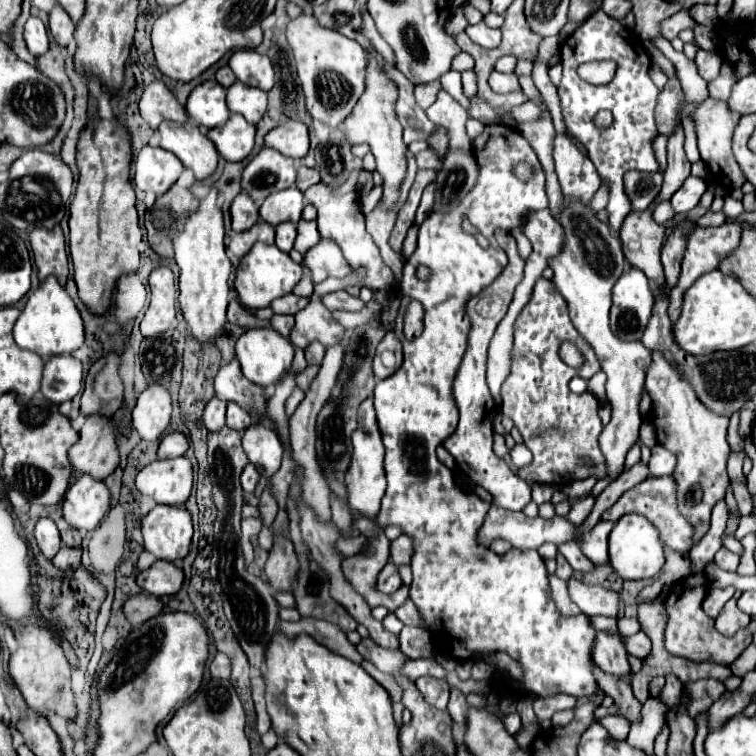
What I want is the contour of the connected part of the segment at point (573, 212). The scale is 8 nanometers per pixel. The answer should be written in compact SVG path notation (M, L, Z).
M573 197L565 201L559 223L563 225L565 241L561 253L549 259L549 267L555 271L553 277L555 287L569 303L569 315L575 329L593 347L599 365L607 375L605 391L607 391L607 401L611 403L613 409L613 419L601 433L599 445L607 459L609 477L615 479L625 467L625 455L629 447L639 439L639 425L643 421L639 413L639 401L643 393L647 367L651 365L653 359L651 359L651 351L643 343L625 343L609 331L611 289L625 271L625 257L619 239L611 233L605 221L597 219L597 213L589 205Z

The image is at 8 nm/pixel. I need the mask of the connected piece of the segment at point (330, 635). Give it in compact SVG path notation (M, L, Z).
M305 617L297 623L287 623L287 621L281 621L279 629L283 633L287 633L289 637L295 637L299 633L307 633L311 635L315 641L323 643L327 649L331 649L333 653L337 655L343 655L355 663L363 663L365 659L359 655L357 647L353 643L349 643L347 635L333 623L327 623L327 621L319 621L319 619L311 619L311 617Z

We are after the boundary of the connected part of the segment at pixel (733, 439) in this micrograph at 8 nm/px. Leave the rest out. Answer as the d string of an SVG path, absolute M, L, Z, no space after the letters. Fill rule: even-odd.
M735 413L729 421L729 445L731 445L731 451L743 453L743 443L739 437L739 413Z

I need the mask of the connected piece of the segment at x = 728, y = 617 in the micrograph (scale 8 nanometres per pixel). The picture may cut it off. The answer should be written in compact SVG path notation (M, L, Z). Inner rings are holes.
M729 599L723 607L723 611L719 613L719 617L715 619L715 629L721 633L721 635L735 635L739 629L743 629L745 625L749 625L751 617L745 615L743 611L737 611L737 605L735 605L735 599Z

